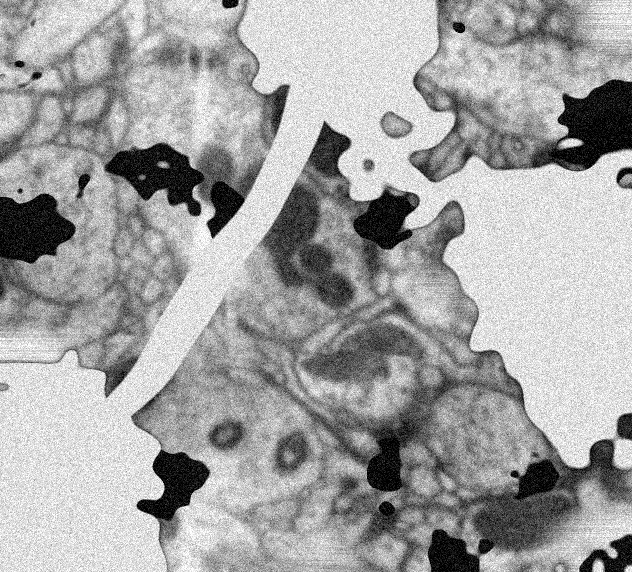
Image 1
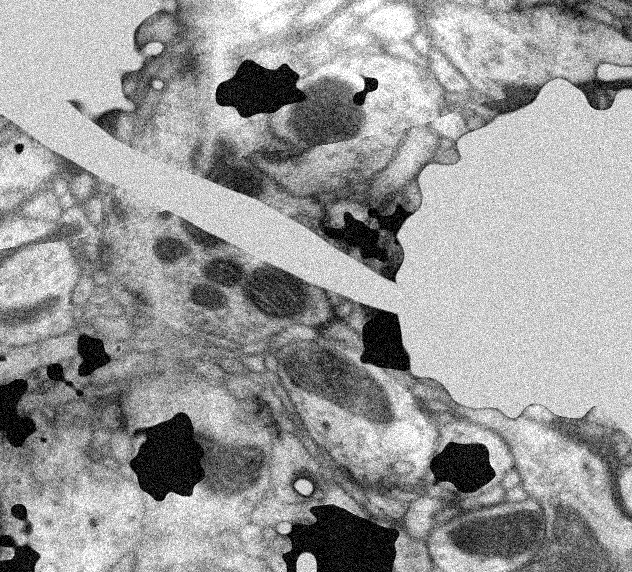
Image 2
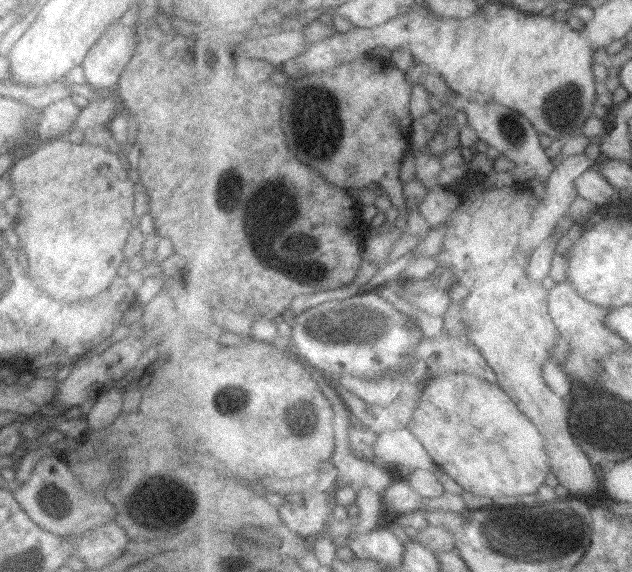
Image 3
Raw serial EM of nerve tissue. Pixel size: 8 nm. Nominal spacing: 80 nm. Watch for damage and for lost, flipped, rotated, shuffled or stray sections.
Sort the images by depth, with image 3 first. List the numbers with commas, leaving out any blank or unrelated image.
3, 1, 2

